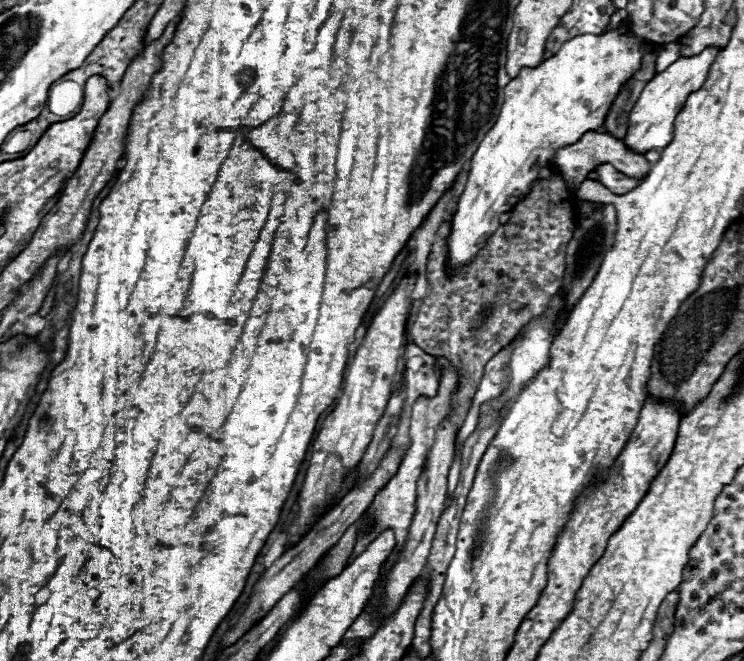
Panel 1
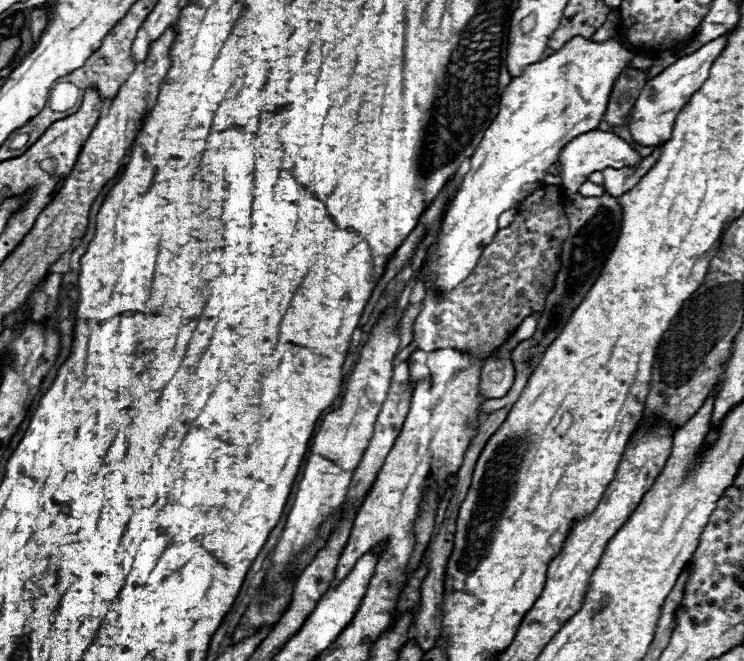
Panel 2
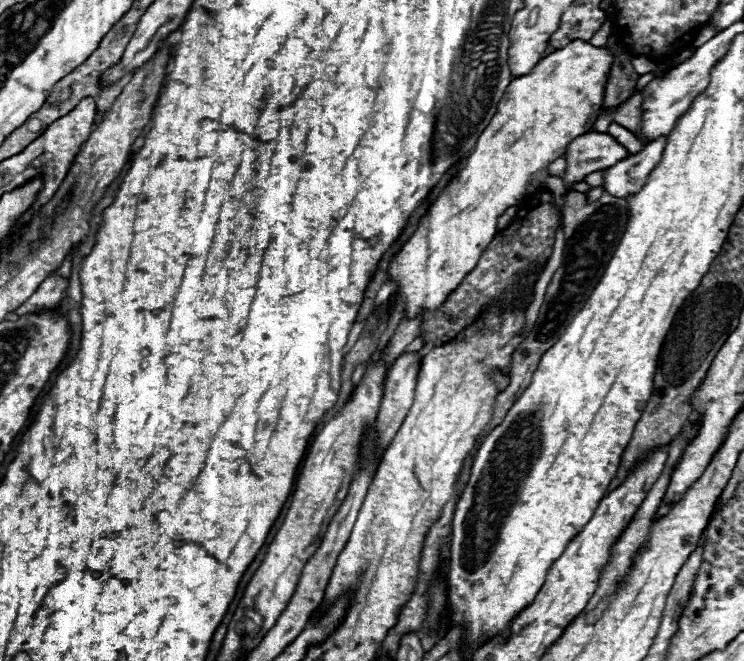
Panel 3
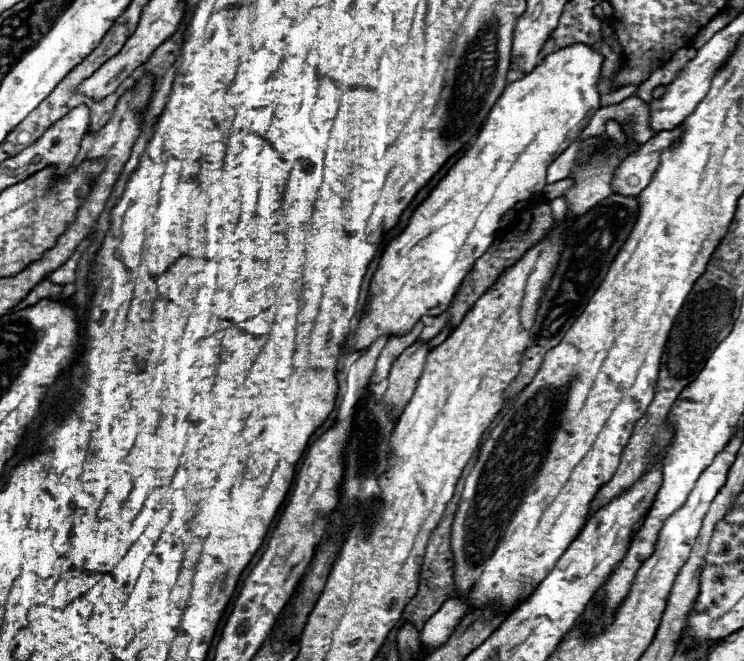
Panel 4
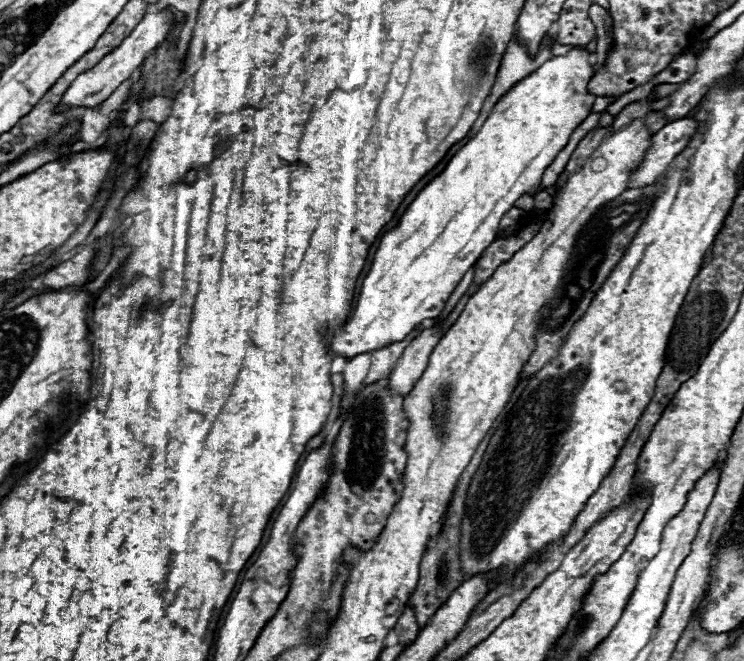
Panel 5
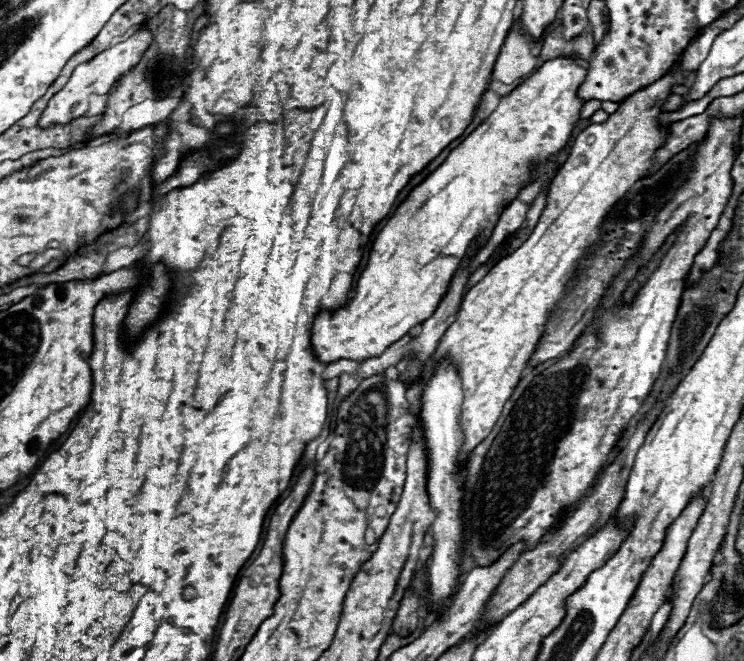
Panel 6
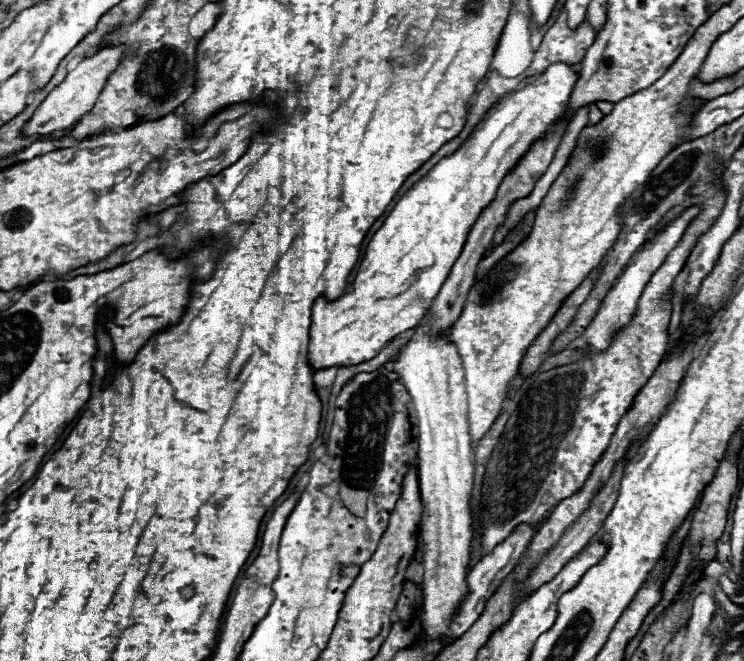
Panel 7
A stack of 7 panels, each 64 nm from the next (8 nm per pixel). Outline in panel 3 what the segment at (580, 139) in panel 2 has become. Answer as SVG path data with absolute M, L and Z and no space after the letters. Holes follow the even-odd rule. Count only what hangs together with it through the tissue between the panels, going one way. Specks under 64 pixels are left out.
M586 132L580 138L574 138L566 150L566 176L564 184L580 182L590 172L610 168L622 158L628 156L628 150L620 146L612 136L600 132Z

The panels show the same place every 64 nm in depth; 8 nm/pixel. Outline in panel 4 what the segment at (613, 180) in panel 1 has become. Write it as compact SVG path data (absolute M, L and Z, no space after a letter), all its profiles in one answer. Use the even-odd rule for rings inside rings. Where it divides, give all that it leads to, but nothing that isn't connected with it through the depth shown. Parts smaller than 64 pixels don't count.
M682 124L672 130L662 130L654 138L650 138L646 144L642 144L636 154L626 158L618 166L614 176L616 194L624 194L624 196L640 194L648 186L648 182L652 182L654 172L662 162L664 150L668 150L672 142L680 140L682 132L684 132Z

